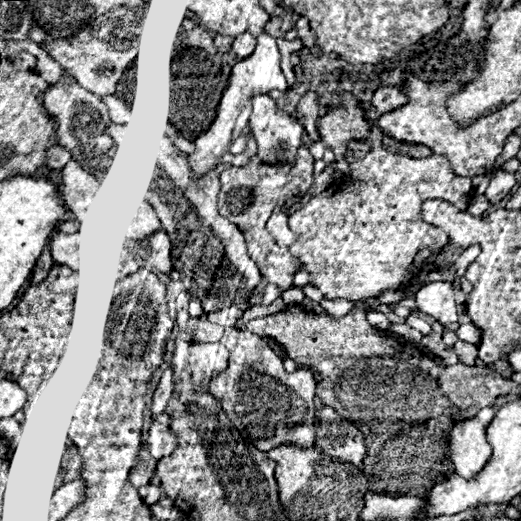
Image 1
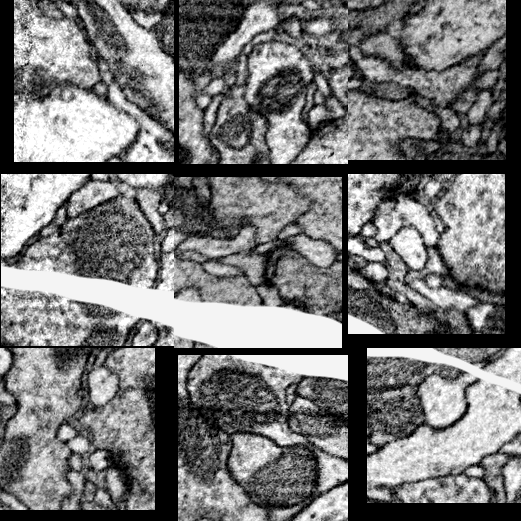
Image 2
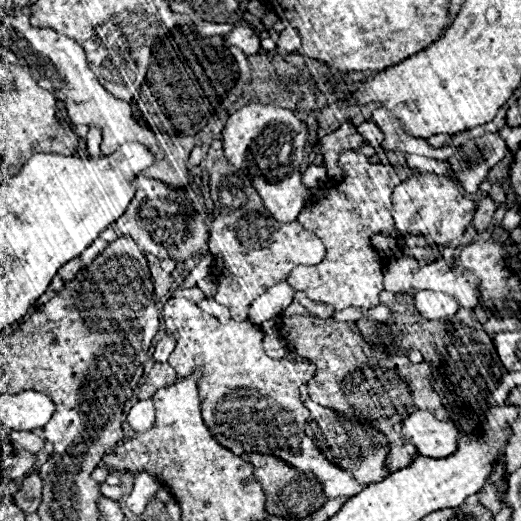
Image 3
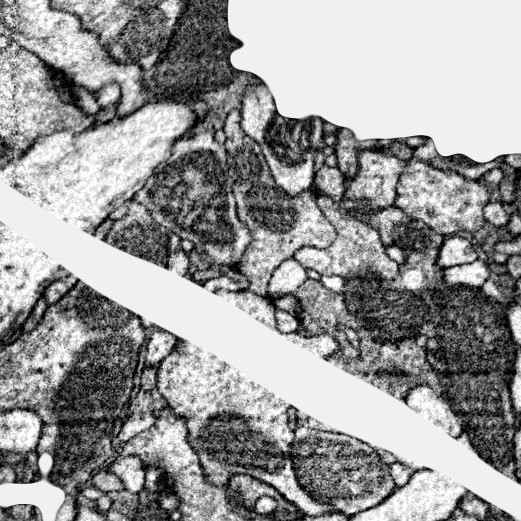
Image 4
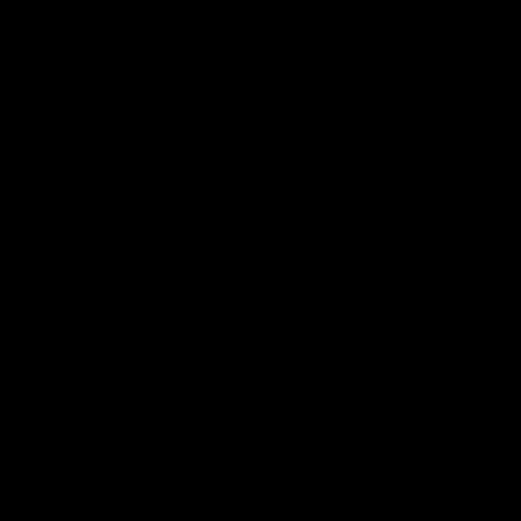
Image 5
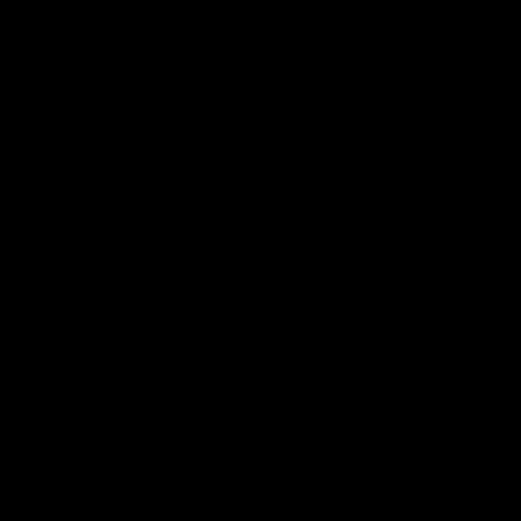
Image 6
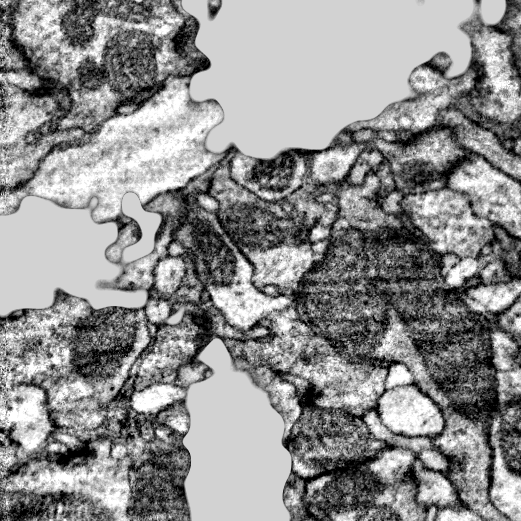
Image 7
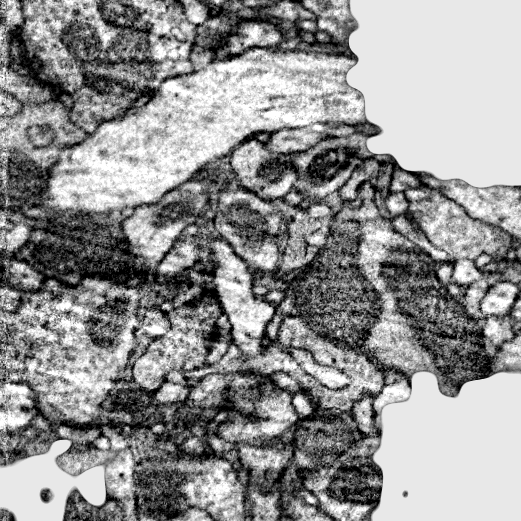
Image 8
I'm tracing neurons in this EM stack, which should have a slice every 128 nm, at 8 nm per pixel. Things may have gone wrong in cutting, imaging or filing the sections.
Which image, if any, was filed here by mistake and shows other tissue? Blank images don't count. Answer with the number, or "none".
none

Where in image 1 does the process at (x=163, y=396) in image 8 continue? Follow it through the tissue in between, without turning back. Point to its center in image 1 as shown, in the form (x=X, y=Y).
(x=163, y=442)

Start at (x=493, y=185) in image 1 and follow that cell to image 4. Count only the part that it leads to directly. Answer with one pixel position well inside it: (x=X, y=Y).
(x=498, y=217)

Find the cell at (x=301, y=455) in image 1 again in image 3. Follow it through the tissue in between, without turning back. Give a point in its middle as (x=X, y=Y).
(x=290, y=494)

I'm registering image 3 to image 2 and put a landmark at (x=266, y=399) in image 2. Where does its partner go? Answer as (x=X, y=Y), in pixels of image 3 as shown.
(x=280, y=408)

